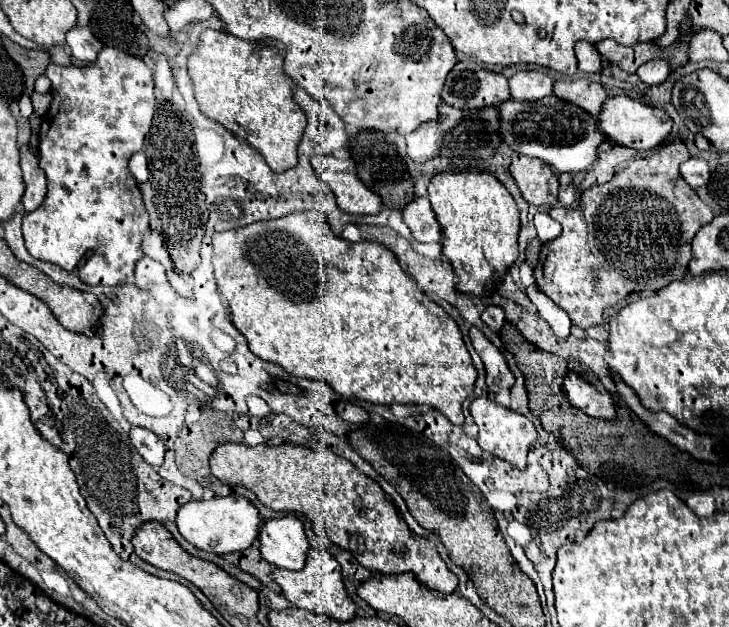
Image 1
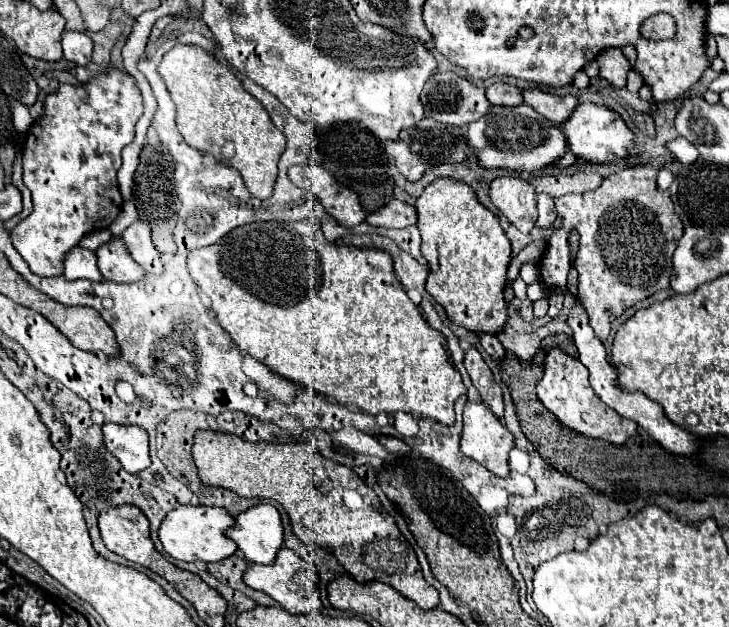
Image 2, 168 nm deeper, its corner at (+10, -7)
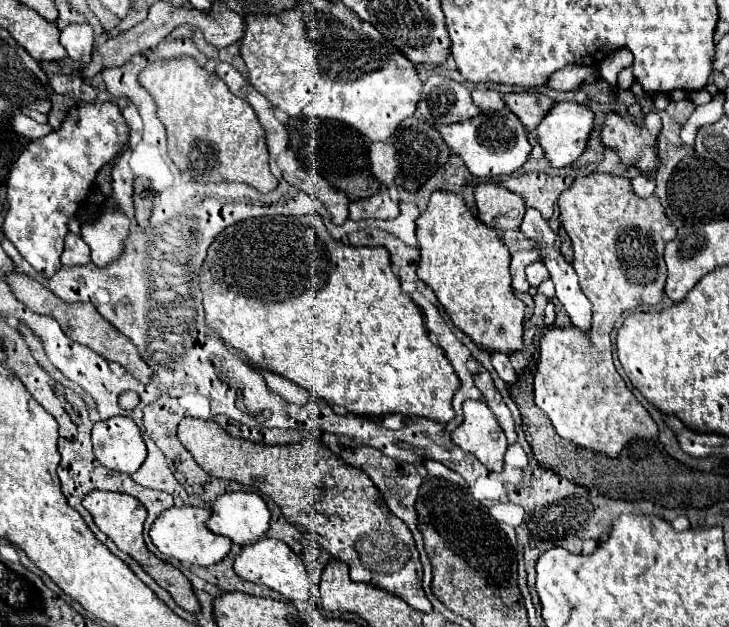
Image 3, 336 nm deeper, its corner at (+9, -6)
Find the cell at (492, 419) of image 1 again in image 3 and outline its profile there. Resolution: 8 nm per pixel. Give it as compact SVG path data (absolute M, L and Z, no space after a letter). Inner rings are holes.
M463 401L463 423L451 433L451 441L475 455L487 469L503 469L507 437L483 401Z

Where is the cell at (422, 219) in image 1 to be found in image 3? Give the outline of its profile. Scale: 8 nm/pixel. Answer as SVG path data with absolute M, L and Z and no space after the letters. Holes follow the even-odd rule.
M379 191L367 199L357 199L349 203L349 219L391 219L399 215L399 205L391 201L387 191Z

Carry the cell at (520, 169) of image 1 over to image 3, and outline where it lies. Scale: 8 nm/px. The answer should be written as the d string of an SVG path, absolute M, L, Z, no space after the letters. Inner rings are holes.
M479 183L473 195L475 195L479 223L495 231L519 229L519 219L523 219L525 211L523 199L519 199L519 195L495 183Z

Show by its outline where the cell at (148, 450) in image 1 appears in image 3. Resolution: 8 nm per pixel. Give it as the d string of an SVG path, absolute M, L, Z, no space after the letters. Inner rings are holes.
M119 415L95 423L91 441L97 461L119 473L135 473L147 455L141 431L129 417Z

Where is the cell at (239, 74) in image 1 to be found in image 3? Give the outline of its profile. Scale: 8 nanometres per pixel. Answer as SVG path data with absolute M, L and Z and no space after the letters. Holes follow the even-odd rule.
M181 57L147 65L139 75L139 83L155 99L157 117L167 131L167 153L181 173L189 173L191 179L199 183L247 183L261 193L269 193L277 187L277 179L269 171L269 155L265 147L263 127L255 119L251 105L235 97L215 73L205 71L191 57Z

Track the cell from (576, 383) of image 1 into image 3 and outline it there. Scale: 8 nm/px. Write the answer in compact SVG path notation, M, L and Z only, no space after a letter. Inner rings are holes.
M591 173L585 177L575 177L573 185L559 197L561 223L573 243L573 269L579 275L579 287L591 301L593 320L590 339L580 339L580 330L571 325L548 331L539 345L539 363L535 371L533 395L539 409L551 419L555 431L569 439L573 445L583 447L593 453L605 453L607 457L617 457L621 449L631 439L657 439L659 429L651 419L647 409L633 397L625 381L617 373L611 359L611 339L609 333L615 321L639 305L657 305L663 299L663 287L667 277L667 267L663 261L665 245L675 239L675 225L665 215L657 195L639 199L631 191L631 183L625 177L615 177L607 173Z

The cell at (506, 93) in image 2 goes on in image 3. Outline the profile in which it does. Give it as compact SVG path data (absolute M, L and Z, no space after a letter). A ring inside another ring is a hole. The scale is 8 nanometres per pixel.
M473 89L471 99L481 111L491 111L491 109L501 111L501 109L505 109L501 93L497 93L493 89Z

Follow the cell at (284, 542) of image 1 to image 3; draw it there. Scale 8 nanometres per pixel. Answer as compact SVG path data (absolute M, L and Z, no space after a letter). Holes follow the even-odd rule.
M227 491L219 495L211 505L211 517L207 529L229 537L237 545L253 543L265 537L271 513L267 503L257 493Z

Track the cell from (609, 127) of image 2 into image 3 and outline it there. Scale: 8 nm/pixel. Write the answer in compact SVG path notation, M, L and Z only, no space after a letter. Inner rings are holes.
M555 103L535 129L537 141L543 147L543 153L549 161L549 165L551 167L571 165L585 151L585 141L591 133L591 127L593 127L593 113L587 109L587 105L581 105L581 103Z

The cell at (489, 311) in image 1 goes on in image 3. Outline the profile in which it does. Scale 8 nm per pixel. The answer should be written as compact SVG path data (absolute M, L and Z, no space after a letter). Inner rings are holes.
M491 353L491 363L493 363L497 375L499 375L507 385L513 385L513 383L517 381L517 375L515 375L515 371L513 371L513 367L511 367L511 361L509 361L509 357L507 357L505 353Z

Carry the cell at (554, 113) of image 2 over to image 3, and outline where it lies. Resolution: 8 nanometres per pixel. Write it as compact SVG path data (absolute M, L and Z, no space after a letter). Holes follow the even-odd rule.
M505 93L503 101L509 107L509 111L519 117L523 127L527 127L527 131L535 131L539 119L543 119L547 107L551 107L553 103L543 93Z

